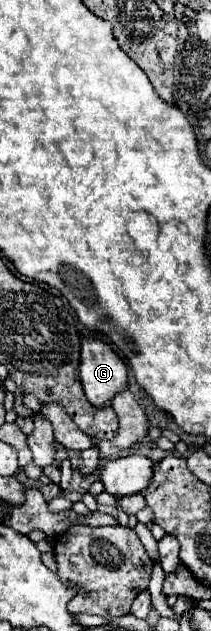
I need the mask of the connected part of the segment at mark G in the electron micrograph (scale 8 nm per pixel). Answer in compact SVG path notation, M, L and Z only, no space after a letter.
M81 338L79 376L81 376L81 384L83 384L87 400L91 400L91 404L97 408L107 406L119 390L127 388L127 366L125 366L125 362L101 338Z

